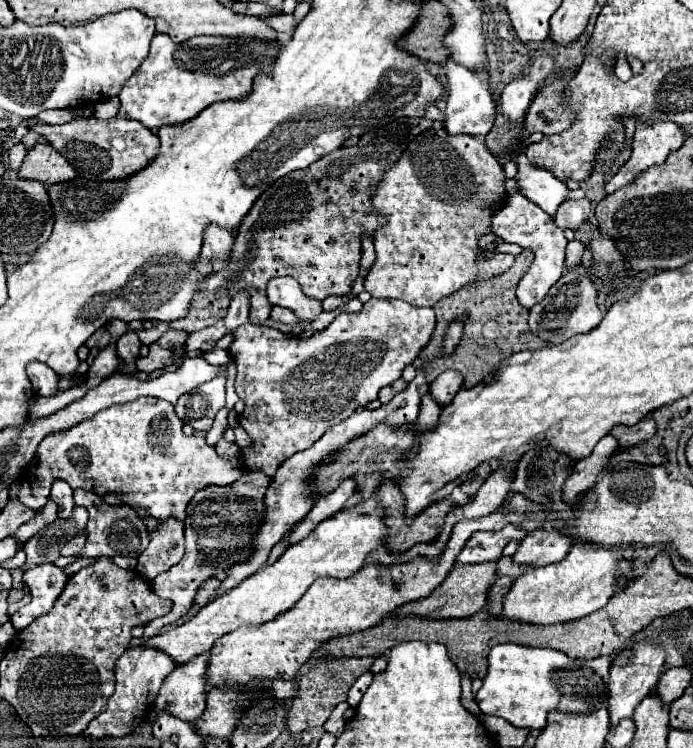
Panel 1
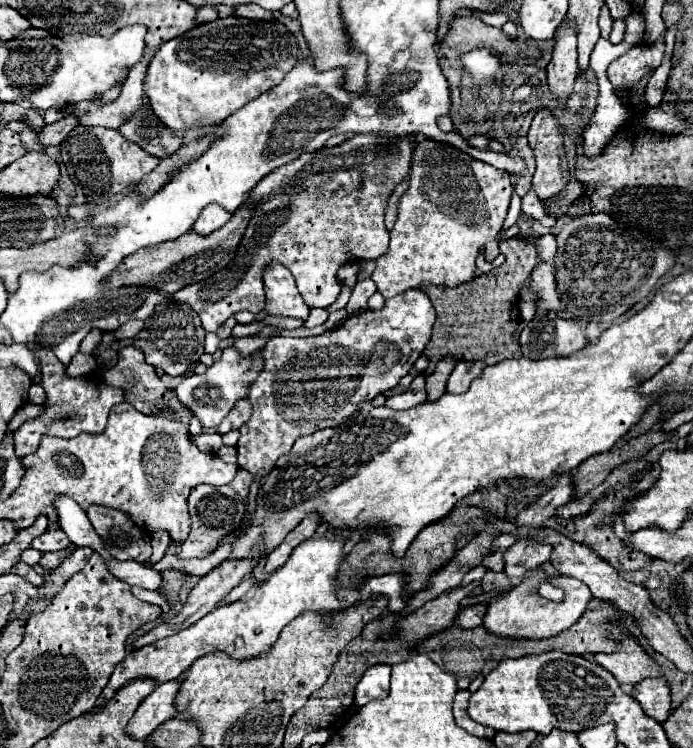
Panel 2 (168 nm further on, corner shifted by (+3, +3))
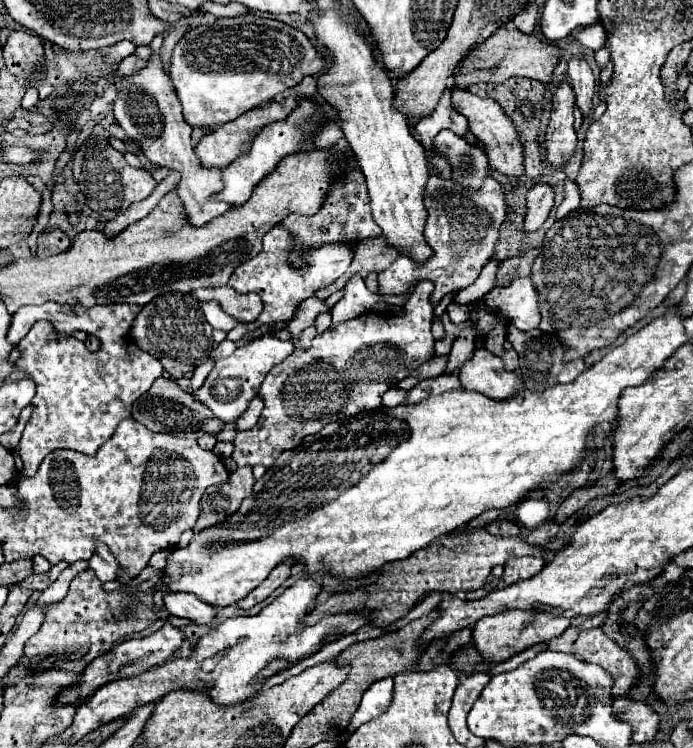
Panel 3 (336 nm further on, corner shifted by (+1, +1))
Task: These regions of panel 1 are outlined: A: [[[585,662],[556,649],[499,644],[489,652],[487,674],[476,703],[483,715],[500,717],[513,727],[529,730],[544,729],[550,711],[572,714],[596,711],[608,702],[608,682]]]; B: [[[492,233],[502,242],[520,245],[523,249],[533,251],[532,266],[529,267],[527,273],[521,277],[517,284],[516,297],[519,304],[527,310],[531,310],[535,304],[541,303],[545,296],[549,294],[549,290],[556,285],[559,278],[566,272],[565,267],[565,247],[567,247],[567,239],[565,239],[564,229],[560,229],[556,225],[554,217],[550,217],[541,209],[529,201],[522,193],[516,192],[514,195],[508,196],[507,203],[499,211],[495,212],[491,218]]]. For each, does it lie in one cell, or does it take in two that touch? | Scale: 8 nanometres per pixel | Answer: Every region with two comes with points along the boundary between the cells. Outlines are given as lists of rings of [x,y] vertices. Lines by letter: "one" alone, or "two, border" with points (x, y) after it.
A: one
B: one

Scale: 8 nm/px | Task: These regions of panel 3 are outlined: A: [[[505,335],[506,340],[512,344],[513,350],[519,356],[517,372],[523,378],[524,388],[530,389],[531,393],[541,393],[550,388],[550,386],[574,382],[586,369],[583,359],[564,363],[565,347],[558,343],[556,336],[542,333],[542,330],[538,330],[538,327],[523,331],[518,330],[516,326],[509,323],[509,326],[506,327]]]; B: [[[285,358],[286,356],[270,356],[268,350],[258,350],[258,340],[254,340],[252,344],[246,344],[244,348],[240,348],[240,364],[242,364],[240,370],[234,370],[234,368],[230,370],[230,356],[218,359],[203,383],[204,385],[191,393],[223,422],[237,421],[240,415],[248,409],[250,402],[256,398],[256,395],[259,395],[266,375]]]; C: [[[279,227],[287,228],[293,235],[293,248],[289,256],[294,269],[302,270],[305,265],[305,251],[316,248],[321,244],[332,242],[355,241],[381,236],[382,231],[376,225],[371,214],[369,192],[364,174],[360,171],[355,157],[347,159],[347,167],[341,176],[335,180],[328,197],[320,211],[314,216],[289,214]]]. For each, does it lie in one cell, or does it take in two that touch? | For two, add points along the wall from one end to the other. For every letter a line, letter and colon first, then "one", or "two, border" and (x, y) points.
A: one
B: one
C: one

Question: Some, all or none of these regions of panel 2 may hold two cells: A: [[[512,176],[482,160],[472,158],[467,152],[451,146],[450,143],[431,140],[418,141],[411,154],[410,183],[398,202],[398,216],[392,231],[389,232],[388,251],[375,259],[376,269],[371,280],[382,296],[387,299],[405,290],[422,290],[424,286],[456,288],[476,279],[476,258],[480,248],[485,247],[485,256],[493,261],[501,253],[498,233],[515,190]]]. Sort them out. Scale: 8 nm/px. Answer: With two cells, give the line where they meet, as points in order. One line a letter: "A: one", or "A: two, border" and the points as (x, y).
A: one

